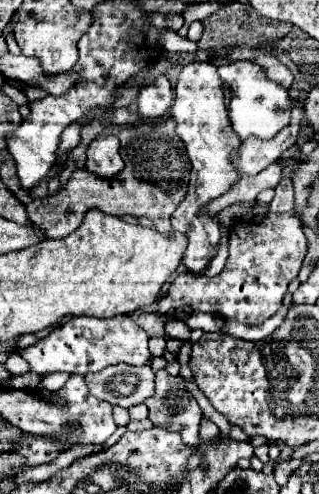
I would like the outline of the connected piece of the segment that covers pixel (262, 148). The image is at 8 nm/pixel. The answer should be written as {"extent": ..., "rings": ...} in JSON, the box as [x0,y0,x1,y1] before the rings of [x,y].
{"extent":[234,101,302,175],"rings":[[[292,101],[292,119],[290,125],[278,131],[272,139],[260,139],[260,137],[248,137],[242,141],[238,159],[234,159],[234,165],[238,165],[240,173],[256,175],[268,165],[276,163],[282,155],[282,151],[290,149],[298,141],[298,133],[302,127],[302,103]]]}

